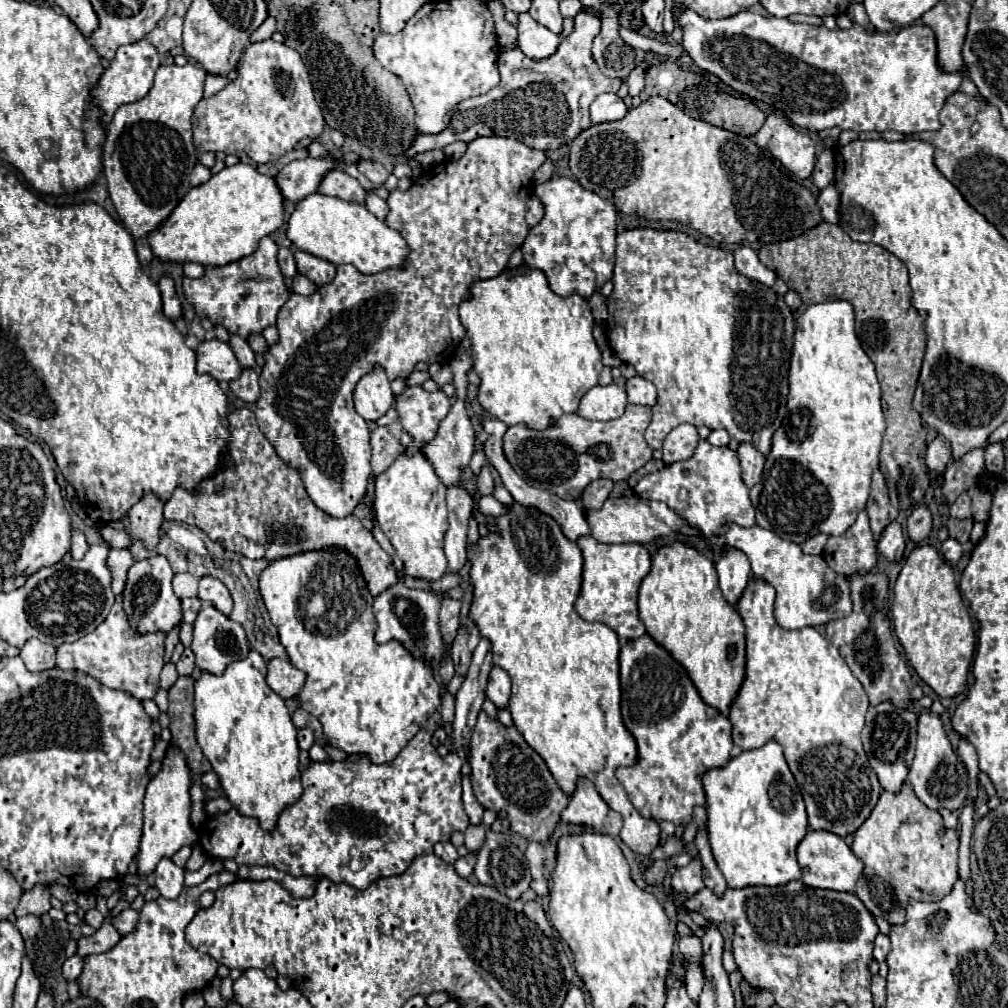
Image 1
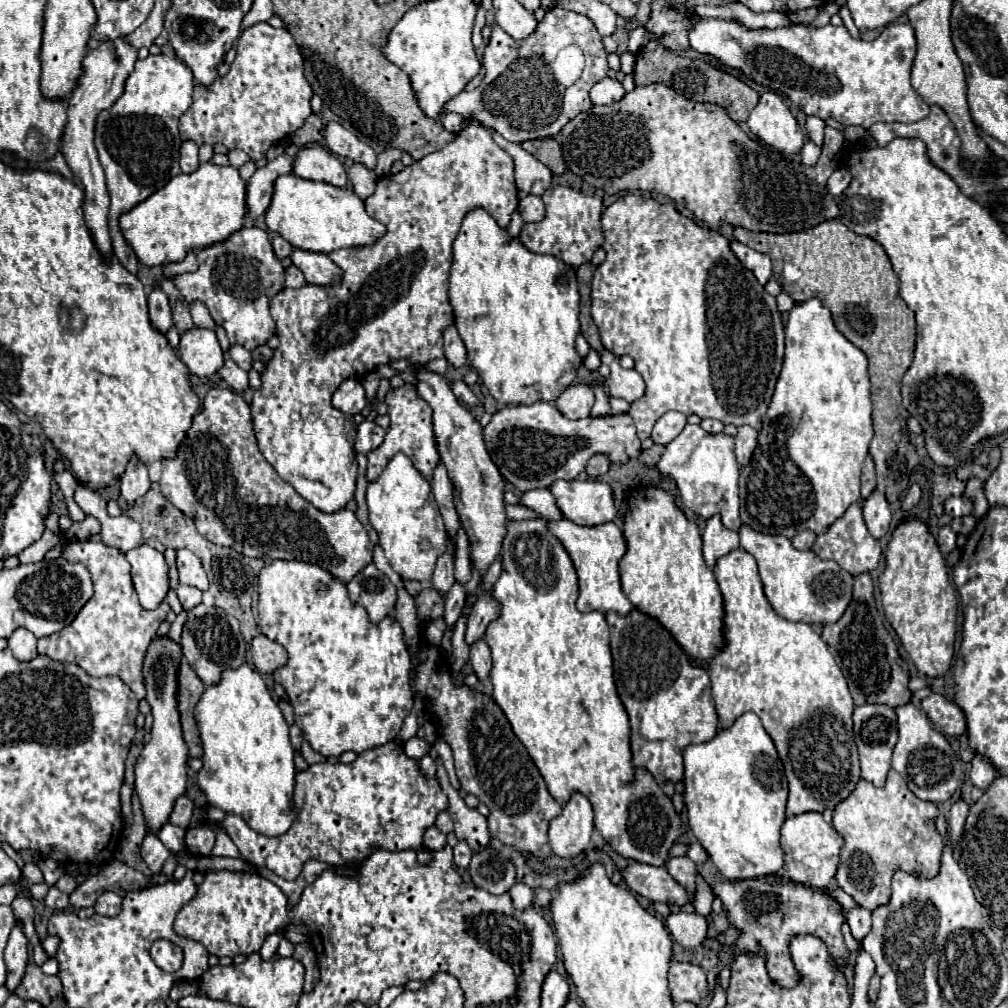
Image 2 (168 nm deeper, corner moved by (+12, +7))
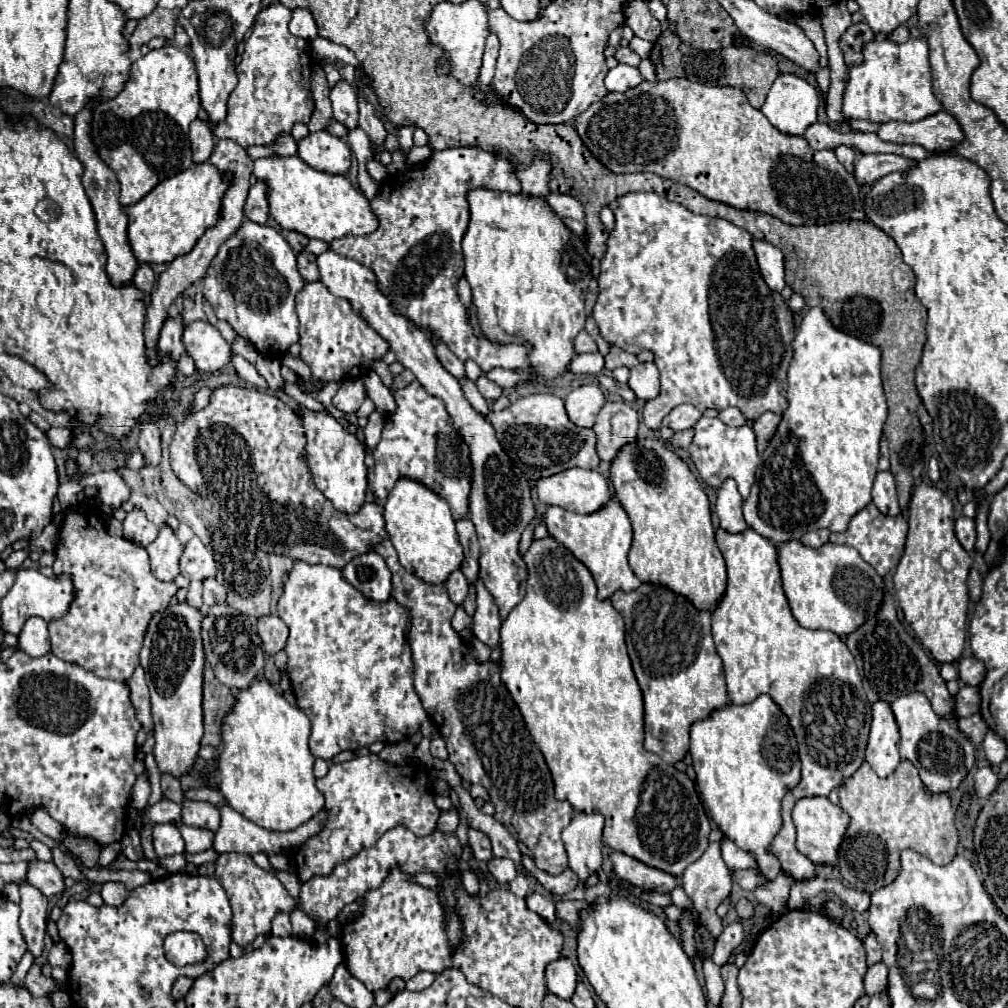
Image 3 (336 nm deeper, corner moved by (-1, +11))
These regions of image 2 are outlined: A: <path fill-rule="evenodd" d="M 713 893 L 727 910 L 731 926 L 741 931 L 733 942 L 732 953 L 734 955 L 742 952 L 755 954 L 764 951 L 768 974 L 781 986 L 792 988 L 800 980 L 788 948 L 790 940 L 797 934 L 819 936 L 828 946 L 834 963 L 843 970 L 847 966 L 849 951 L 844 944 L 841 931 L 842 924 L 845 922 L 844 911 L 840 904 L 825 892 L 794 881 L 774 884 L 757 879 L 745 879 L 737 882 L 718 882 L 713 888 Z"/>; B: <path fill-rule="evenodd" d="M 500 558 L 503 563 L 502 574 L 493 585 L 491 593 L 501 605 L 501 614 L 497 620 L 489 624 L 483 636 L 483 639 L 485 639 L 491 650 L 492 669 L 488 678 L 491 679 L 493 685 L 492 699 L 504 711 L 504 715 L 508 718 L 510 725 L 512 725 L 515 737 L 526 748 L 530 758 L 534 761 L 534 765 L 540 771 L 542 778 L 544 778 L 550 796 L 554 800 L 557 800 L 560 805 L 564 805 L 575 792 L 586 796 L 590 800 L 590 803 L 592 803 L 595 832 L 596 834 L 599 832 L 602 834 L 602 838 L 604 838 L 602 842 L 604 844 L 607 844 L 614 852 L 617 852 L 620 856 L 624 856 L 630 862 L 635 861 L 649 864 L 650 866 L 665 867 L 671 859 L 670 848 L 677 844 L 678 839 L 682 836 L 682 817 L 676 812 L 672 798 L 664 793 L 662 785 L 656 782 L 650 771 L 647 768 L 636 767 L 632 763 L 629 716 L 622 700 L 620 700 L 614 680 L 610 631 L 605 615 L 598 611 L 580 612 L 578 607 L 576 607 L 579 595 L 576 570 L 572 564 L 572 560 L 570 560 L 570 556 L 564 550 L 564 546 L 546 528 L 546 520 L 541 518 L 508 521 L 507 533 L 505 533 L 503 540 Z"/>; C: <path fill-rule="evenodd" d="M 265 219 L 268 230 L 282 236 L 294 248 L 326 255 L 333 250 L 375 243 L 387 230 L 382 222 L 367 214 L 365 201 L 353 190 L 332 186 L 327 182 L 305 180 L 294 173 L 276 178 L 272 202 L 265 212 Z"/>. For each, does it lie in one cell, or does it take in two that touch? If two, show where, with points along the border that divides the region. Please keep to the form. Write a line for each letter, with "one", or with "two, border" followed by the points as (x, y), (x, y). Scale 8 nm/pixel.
A: one
B: one
C: one

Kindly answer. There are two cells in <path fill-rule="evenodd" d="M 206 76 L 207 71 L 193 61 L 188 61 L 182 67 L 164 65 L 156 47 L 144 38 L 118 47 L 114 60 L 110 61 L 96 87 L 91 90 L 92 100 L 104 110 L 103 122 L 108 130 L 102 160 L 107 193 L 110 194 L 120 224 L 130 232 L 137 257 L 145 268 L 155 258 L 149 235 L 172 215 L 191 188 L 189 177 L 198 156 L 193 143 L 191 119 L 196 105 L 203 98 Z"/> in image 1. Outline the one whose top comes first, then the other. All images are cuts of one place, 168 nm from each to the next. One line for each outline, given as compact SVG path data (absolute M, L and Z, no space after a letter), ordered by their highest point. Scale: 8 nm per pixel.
M146 38L118 47L114 60L110 61L109 67L102 73L96 87L91 90L92 100L104 110L103 122L106 125L112 122L114 113L120 105L134 103L150 91L156 71L161 64L162 56Z
M188 61L188 63L182 67L179 67L179 65L175 64L164 65L162 63L159 69L156 71L154 82L150 91L148 91L148 93L142 99L134 101L134 103L120 105L120 107L118 107L117 111L114 113L112 122L106 125L108 136L106 136L104 144L102 163L103 176L106 178L107 193L110 194L110 199L115 207L116 214L118 214L120 224L122 224L123 227L126 228L128 232L130 232L135 244L137 257L140 261L140 264L142 264L142 266L145 268L150 266L150 263L152 263L153 259L155 258L154 252L152 251L152 248L150 248L149 235L153 231L156 231L156 229L158 229L158 227L160 227L160 225L162 225L162 223L164 223L164 221L166 221L166 219L172 215L172 212L174 209L176 209L178 203L180 203L180 200L184 199L184 196L186 196L186 193L188 193L188 190L191 188L189 177L192 174L195 165L197 164L198 156L198 152L193 143L193 128L191 119L196 105L198 105L200 100L203 98L202 94L204 93L204 82L206 81L206 76L207 71L205 71L202 66L199 66L199 64L195 64L193 61Z

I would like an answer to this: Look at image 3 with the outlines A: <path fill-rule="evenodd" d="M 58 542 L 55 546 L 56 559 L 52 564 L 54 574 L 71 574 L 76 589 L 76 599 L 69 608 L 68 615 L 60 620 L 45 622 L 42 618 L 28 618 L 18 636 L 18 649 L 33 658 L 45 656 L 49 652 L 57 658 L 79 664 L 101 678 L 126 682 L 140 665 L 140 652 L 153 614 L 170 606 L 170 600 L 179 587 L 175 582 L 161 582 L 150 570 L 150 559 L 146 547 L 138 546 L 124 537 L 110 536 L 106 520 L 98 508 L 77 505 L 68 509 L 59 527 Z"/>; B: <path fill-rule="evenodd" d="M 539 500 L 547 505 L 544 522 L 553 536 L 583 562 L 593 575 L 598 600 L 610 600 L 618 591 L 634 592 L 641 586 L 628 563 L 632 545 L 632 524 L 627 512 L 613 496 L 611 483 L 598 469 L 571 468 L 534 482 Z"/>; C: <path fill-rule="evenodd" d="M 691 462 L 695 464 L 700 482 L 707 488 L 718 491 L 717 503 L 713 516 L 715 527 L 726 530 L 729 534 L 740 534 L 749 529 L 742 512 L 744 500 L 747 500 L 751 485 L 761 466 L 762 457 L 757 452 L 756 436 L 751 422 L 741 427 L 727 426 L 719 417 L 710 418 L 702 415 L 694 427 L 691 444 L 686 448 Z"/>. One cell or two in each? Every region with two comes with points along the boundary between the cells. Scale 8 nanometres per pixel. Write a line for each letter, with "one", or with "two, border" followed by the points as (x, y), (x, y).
A: two, border (48, 623), (47, 631), (51, 651)
B: two, border (613, 496), (605, 505), (591, 513), (578, 513), (559, 505), (548, 506)
C: two, border (718, 491), (720, 486), (728, 478), (731, 478), (736, 483), (737, 491), (743, 501)

